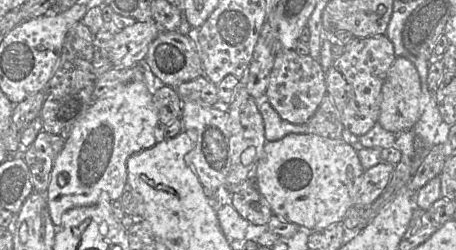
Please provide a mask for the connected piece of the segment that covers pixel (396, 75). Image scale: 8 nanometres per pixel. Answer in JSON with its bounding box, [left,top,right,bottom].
[378,57,421,135]

